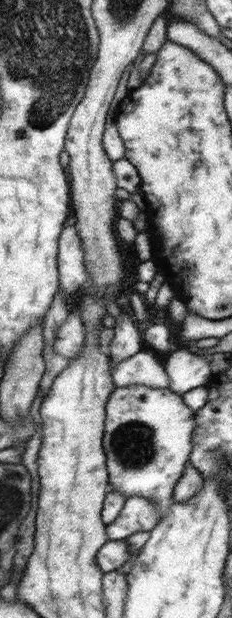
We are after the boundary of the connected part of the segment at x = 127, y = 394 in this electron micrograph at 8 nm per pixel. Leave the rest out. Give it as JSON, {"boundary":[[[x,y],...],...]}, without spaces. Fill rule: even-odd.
{"boundary":[[[115,387],[106,404],[102,446],[106,455],[108,482],[126,500],[134,497],[157,504],[159,521],[169,514],[177,487],[193,451],[196,412],[185,405],[182,395],[169,387]]]}

